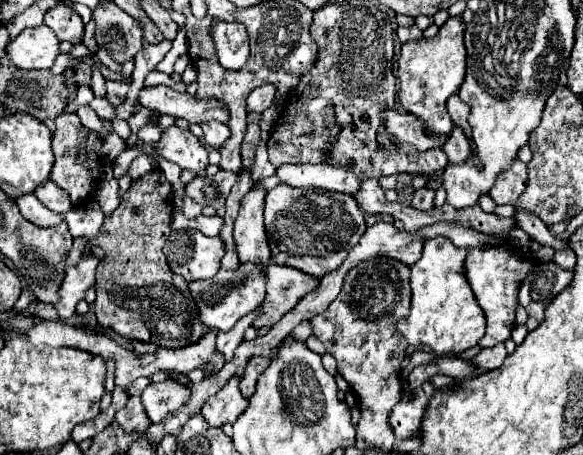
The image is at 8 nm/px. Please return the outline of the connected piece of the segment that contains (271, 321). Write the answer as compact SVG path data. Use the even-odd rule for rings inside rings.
M271 263L267 269L267 307L253 321L253 327L273 327L307 293L315 291L317 285L319 279L311 279L311 275L303 275L303 271Z

